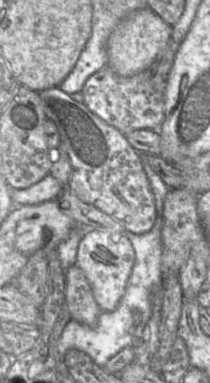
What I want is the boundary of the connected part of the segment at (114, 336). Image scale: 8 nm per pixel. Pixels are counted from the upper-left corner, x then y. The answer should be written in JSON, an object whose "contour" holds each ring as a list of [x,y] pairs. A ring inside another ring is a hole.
{"contour":[[[157,215],[152,229],[144,234],[135,234],[126,231],[135,252],[135,261],[126,290],[117,308],[114,311],[102,311],[97,325],[90,327],[74,319],[70,319],[63,329],[57,344],[59,362],[69,349],[78,349],[88,354],[92,360],[103,367],[108,360],[126,347],[130,347],[140,338],[134,335],[134,329],[140,319],[146,320],[149,315],[149,305],[157,291],[163,288],[163,274],[161,268],[163,216]]]}

